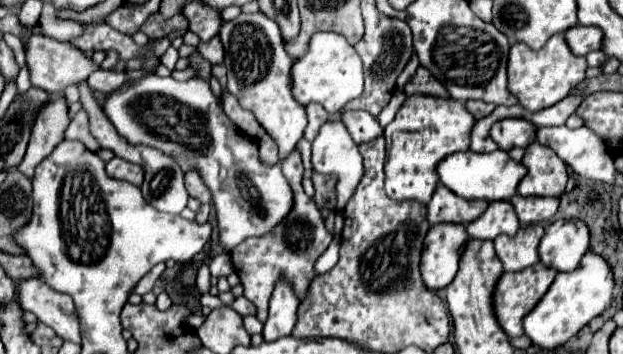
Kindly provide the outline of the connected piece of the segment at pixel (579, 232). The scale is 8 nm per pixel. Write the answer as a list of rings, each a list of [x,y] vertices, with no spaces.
[[[561,219],[545,229],[537,247],[539,261],[555,271],[573,271],[589,249],[589,233],[583,221]]]

